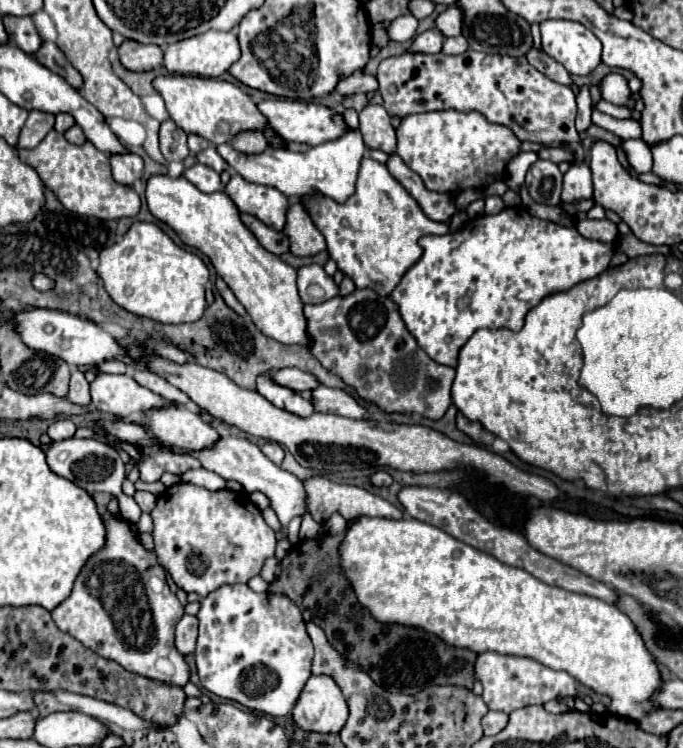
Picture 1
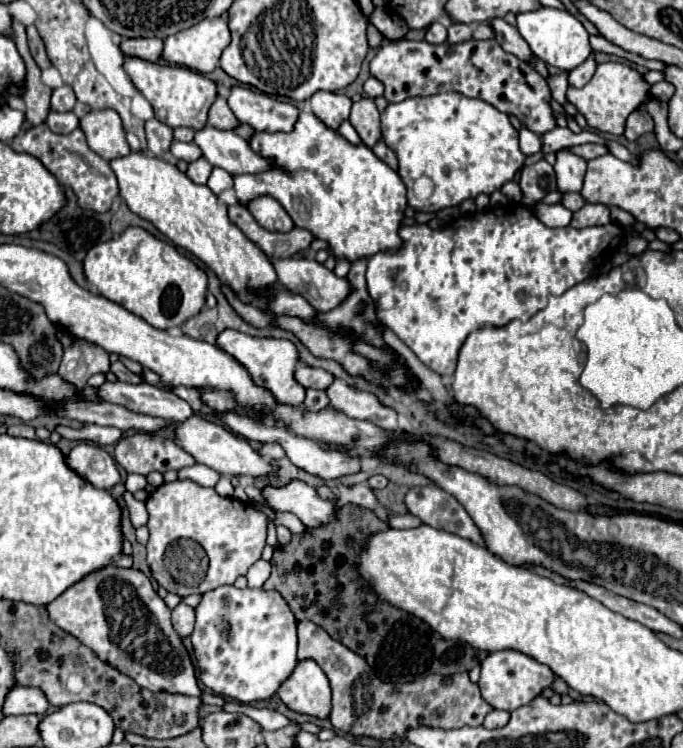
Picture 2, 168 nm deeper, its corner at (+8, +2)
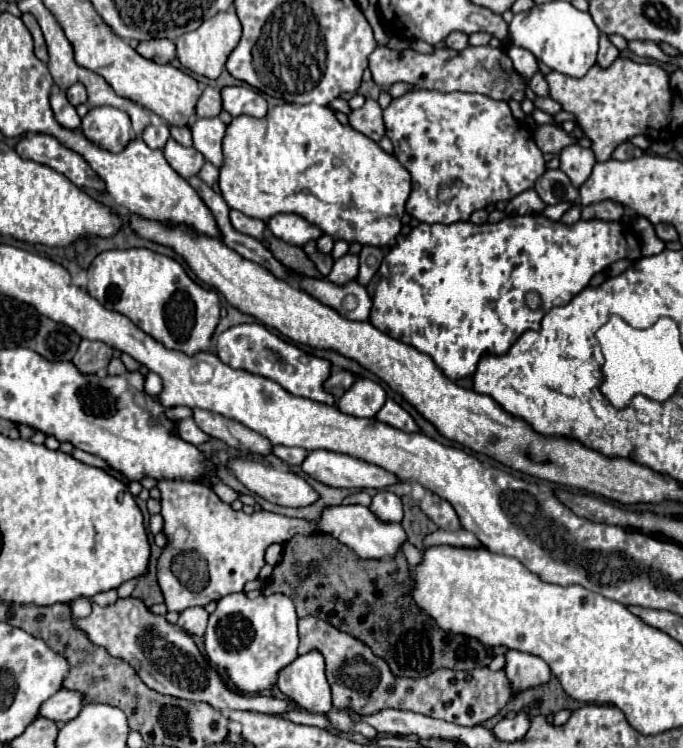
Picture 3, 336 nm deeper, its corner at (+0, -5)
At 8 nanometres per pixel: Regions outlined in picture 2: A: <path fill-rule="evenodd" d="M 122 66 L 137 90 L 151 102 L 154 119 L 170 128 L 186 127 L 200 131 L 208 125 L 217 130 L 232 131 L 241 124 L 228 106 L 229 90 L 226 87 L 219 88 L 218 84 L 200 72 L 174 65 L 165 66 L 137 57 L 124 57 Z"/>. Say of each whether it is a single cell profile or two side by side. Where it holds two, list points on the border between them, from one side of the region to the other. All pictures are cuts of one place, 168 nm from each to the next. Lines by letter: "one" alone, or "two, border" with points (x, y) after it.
A: two, border (219, 88), (208, 110), (206, 121), (208, 124)

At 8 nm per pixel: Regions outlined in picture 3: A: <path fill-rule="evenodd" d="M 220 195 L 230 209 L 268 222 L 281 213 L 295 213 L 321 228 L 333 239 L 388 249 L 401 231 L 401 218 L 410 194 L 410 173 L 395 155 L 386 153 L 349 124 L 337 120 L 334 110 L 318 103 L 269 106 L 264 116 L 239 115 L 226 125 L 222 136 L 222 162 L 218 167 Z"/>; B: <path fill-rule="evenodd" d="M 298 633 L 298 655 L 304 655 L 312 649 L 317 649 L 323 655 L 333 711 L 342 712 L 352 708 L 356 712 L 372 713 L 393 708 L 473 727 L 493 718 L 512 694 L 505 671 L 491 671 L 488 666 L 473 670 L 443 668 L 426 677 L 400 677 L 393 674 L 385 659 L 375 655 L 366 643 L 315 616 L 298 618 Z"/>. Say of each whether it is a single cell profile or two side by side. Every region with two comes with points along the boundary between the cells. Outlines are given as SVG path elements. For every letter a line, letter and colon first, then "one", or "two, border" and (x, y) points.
A: one
B: one

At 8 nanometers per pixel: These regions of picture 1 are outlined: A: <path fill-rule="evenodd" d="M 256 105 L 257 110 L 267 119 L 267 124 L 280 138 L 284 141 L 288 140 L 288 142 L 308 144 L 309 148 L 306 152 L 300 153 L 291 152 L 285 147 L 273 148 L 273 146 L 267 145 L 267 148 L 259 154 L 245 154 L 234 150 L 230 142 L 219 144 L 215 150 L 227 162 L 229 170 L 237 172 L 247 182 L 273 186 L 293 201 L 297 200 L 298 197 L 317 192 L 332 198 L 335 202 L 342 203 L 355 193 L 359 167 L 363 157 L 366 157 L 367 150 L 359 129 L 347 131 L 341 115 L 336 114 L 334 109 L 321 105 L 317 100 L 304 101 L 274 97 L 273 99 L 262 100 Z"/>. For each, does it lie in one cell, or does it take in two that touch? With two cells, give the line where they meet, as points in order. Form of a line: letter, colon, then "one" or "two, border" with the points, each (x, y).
A: two, border (348, 131), (332, 140), (323, 141), (309, 148)

